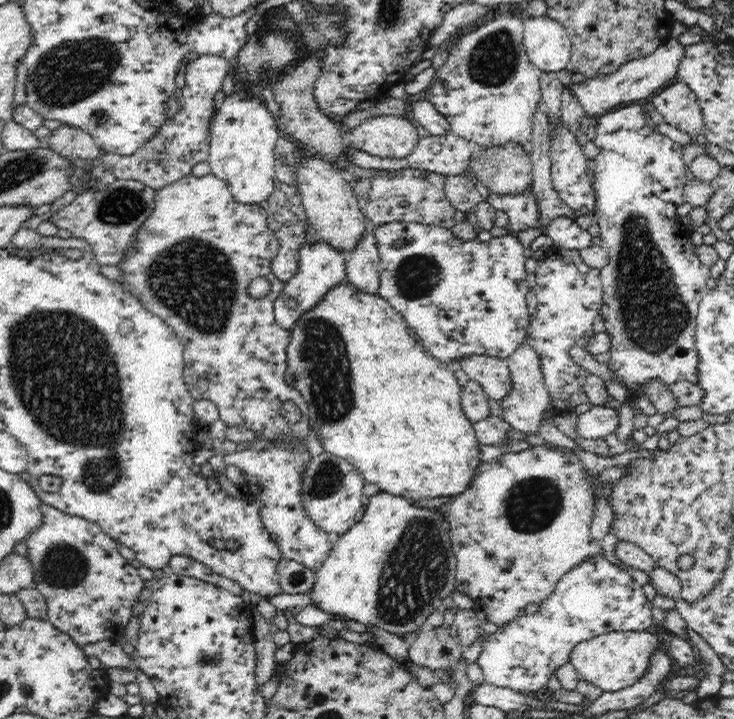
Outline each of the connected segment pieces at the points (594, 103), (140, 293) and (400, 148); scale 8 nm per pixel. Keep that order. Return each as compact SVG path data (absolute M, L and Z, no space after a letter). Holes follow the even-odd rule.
M669 38L653 54L636 58L636 60L624 64L616 74L612 76L596 76L592 80L586 80L581 83L571 83L571 90L576 95L580 105L582 105L585 114L595 118L625 104L634 104L635 102L647 100L658 88L664 88L666 82L670 82L670 80L678 76L680 62L684 60L684 56L686 56L686 46L683 46L678 39Z
M188 174L177 180L174 184L169 184L164 188L157 189L154 195L155 207L152 211L151 217L144 221L142 228L139 230L137 243L135 247L127 254L127 257L119 264L123 270L123 277L120 281L126 288L130 288L135 295L139 297L142 305L148 311L157 314L164 322L167 322L175 332L175 335L181 340L183 344L183 359L184 370L183 377L186 387L194 400L206 399L212 401L219 410L219 418L224 420L228 426L246 426L253 430L258 435L263 435L266 439L291 438L291 440L303 440L308 436L308 431L311 429L309 410L304 397L300 395L294 387L284 380L284 372L286 372L286 346L290 340L290 332L282 328L274 317L274 300L278 298L284 283L278 280L274 273L270 270L272 266L272 258L276 256L278 248L280 248L279 240L272 232L272 229L267 223L267 214L264 208L257 205L244 206L234 200L232 193L229 191L228 185L216 177L214 174L206 174L201 178L196 178ZM258 277L268 279L270 283L271 292L266 294L263 299L257 299L249 295L247 288L250 283ZM291 400L301 411L301 418L297 422L291 424L280 413L280 407L284 402Z
M369 117L354 130L350 131L351 146L378 158L406 158L412 154L419 141L416 126L404 117Z

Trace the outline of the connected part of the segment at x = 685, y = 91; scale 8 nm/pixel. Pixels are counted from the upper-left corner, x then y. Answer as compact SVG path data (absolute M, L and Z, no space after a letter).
M684 81L666 87L652 100L652 105L666 124L686 132L690 138L702 134L705 125L702 108L696 94Z

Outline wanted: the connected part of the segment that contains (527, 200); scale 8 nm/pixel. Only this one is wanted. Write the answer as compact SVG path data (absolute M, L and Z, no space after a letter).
M531 190L513 195L491 193L489 203L497 210L506 212L509 218L508 229L513 232L535 228L538 222L538 207Z

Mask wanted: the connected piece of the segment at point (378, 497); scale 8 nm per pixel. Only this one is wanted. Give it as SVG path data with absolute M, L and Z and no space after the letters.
M378 491L366 499L362 520L335 537L328 559L316 572L312 600L334 619L343 616L397 635L418 631L426 618L439 610L442 600L456 589L457 559L452 549L452 525L440 507L418 507L412 499L386 491Z

